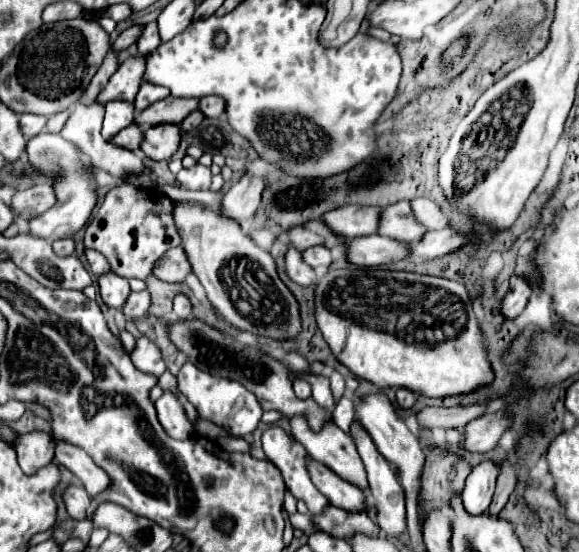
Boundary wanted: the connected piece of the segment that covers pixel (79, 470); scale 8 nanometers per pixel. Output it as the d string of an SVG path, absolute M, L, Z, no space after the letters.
M55 439L55 457L53 459L59 465L67 467L75 477L79 477L91 497L101 493L109 485L107 473L101 467L97 467L93 463L93 459L81 447Z

